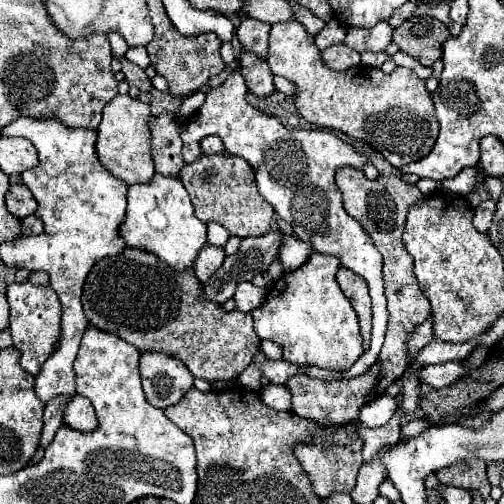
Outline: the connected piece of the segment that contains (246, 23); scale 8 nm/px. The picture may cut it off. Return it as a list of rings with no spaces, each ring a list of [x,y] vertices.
[[[244,17],[242,25],[236,31],[242,49],[258,55],[260,59],[266,59],[268,55],[268,35],[270,35],[270,25],[250,17]]]

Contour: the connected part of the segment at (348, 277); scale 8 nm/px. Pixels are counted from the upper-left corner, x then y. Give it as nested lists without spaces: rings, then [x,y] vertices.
[[[340,269],[336,275],[336,281],[342,289],[342,293],[350,299],[354,311],[358,313],[360,319],[360,331],[364,339],[364,349],[370,349],[370,331],[372,331],[372,311],[370,311],[370,295],[368,295],[368,285],[366,281],[352,273],[350,269]]]

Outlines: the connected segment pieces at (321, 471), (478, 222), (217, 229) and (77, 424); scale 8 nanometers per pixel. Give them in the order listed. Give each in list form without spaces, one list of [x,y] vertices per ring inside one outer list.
[[[346,425],[344,429],[324,429],[322,431],[322,441],[316,439],[312,445],[296,445],[294,455],[298,457],[298,461],[302,463],[302,467],[306,469],[314,491],[326,499],[332,493],[350,493],[354,489],[356,483],[356,475],[358,469],[362,465],[362,443],[360,437],[356,435],[356,427],[354,425]]]
[[[488,199],[488,201],[482,201],[482,203],[474,209],[472,223],[474,223],[474,227],[476,227],[480,233],[486,233],[486,231],[488,231],[494,211],[496,211],[496,203],[490,201],[490,199]]]
[[[208,223],[208,243],[210,243],[210,245],[220,245],[220,247],[224,247],[226,241],[228,241],[228,237],[230,237],[230,233],[228,233],[222,225],[218,225],[218,223]]]
[[[74,395],[64,411],[64,423],[78,431],[92,431],[96,429],[98,421],[94,415],[94,407],[88,399],[82,399],[80,395]]]

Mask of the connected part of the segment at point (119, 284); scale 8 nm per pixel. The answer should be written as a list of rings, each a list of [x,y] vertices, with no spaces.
[[[128,247],[124,253],[100,259],[86,277],[82,305],[88,321],[100,331],[122,337],[126,343],[134,345],[142,353],[162,351],[174,359],[180,359],[194,377],[208,383],[218,379],[236,379],[238,369],[246,369],[252,355],[260,349],[260,337],[252,327],[250,313],[224,311],[216,303],[200,301],[200,281],[196,279],[192,269],[178,273],[162,259],[144,249]]]

